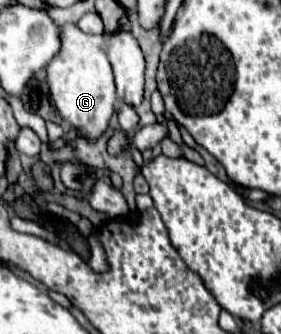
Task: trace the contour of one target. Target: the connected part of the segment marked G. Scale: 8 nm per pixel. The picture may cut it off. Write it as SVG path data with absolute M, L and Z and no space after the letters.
M65 24L61 28L61 50L47 66L47 82L51 88L51 98L63 120L75 126L79 134L87 136L87 142L97 142L97 138L105 134L117 102L103 36L85 34L75 24Z

